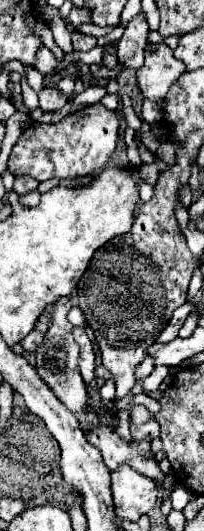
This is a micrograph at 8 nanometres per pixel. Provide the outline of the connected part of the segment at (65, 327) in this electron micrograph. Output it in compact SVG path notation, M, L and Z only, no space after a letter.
M63 296L59 298L55 304L53 304L53 310L51 310L51 320L49 320L49 330L45 334L45 340L43 344L37 348L35 356L37 356L37 364L35 364L35 370L37 374L45 380L45 384L49 384L49 388L55 392L55 396L75 414L81 414L85 412L87 408L87 386L85 382L81 380L81 374L79 374L79 348L77 348L77 342L73 340L73 326L69 324L67 320L67 312L71 310L71 298Z

